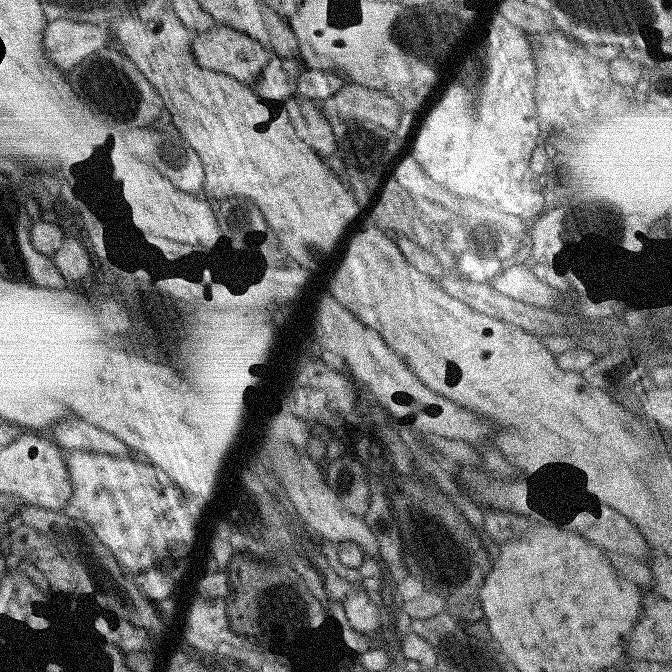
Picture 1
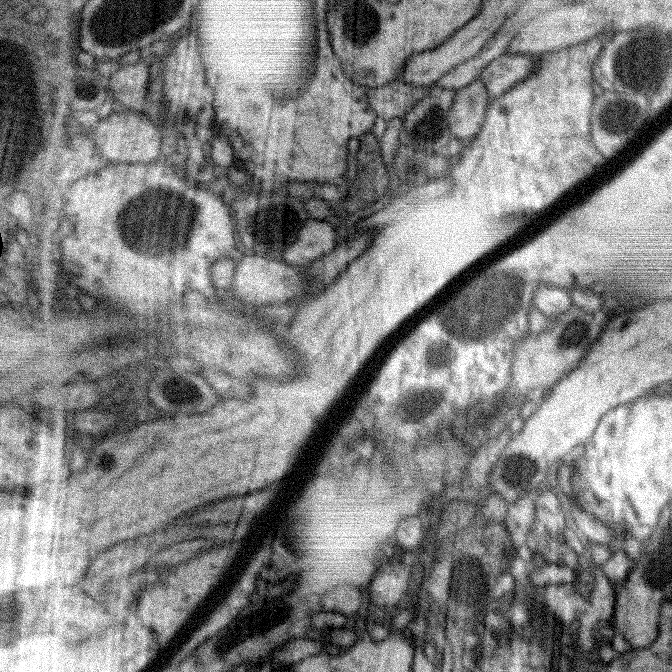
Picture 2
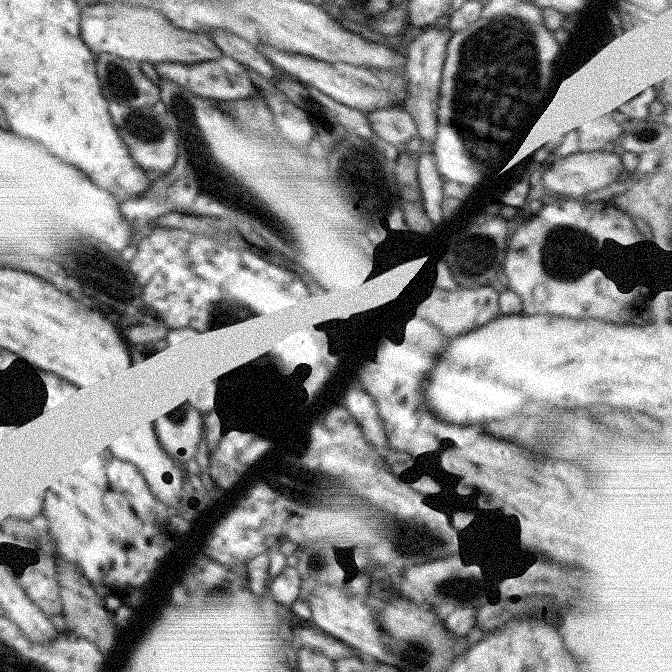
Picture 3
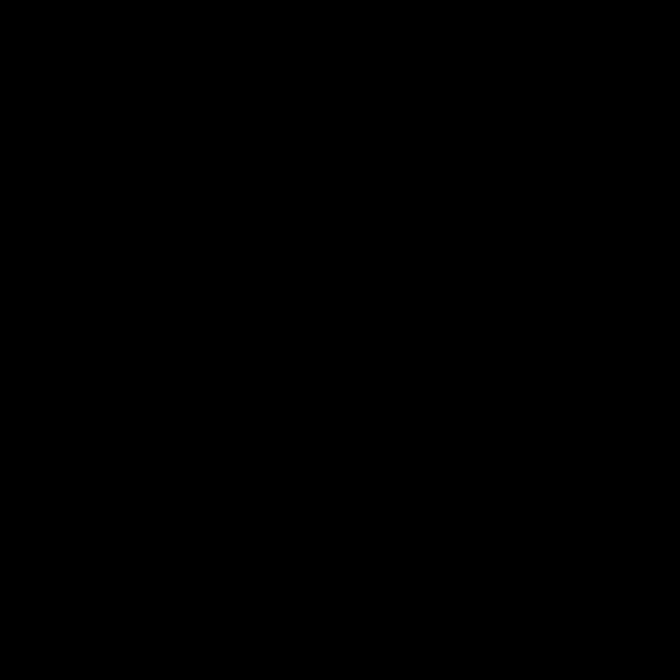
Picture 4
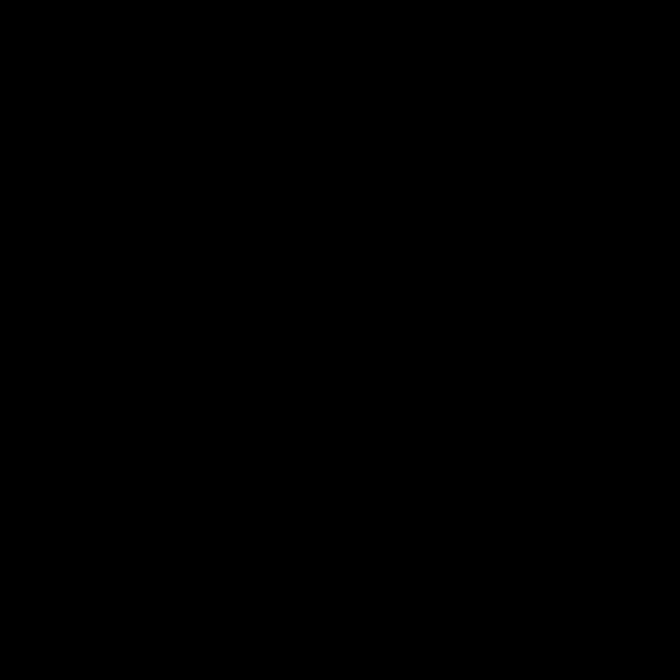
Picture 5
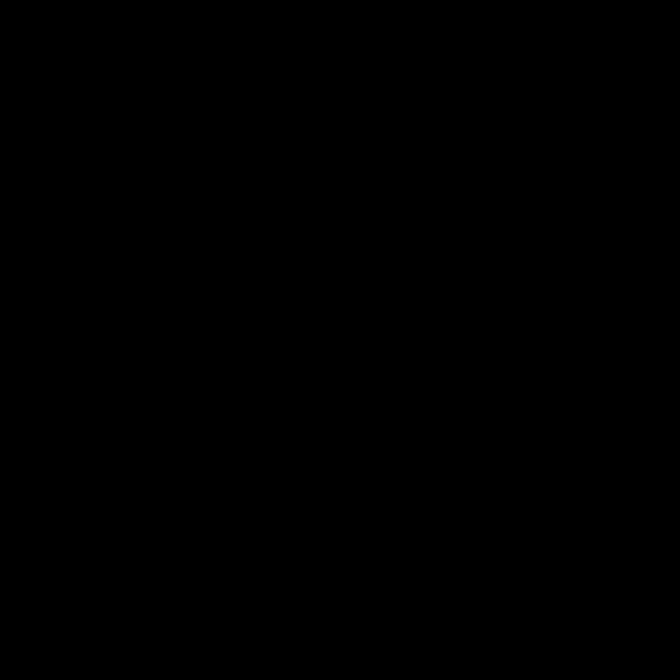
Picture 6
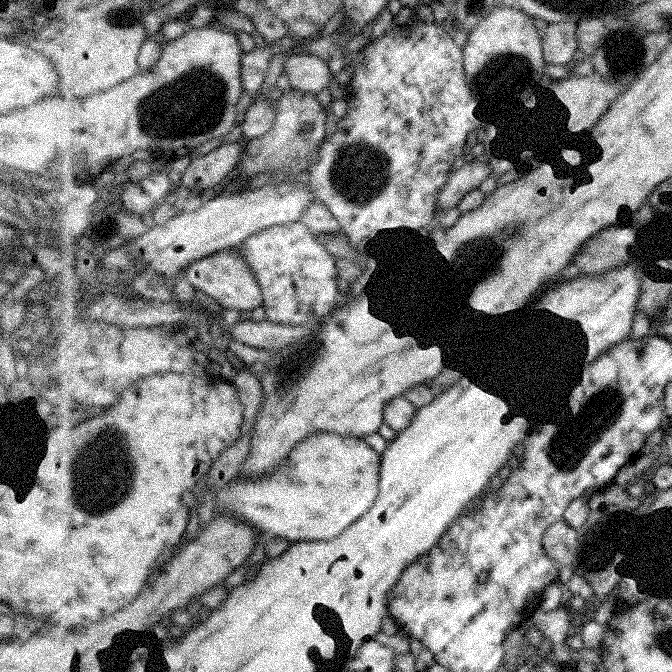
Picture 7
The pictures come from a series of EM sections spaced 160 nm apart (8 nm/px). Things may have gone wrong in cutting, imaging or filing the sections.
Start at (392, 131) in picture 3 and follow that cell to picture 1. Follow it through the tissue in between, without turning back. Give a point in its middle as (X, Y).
(356, 102)

